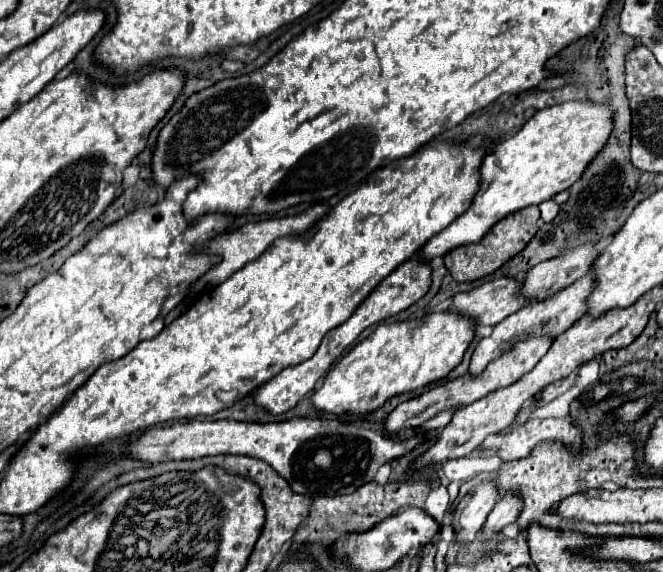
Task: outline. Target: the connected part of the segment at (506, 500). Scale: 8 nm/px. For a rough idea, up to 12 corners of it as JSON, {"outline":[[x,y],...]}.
{"outline":[[506,493],[486,519],[484,537],[494,527],[514,523],[524,509],[522,497]]}

